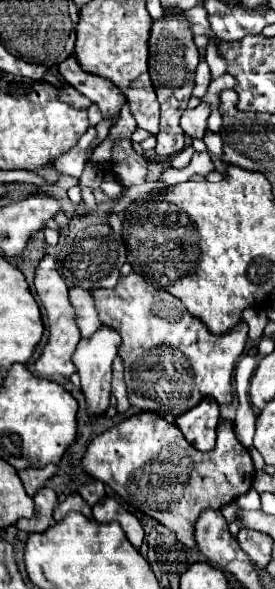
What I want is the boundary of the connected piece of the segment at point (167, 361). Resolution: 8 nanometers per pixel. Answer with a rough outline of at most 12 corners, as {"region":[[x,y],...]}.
{"region":[[140,273],[92,291],[132,407],[232,401],[246,323],[212,335]]}

